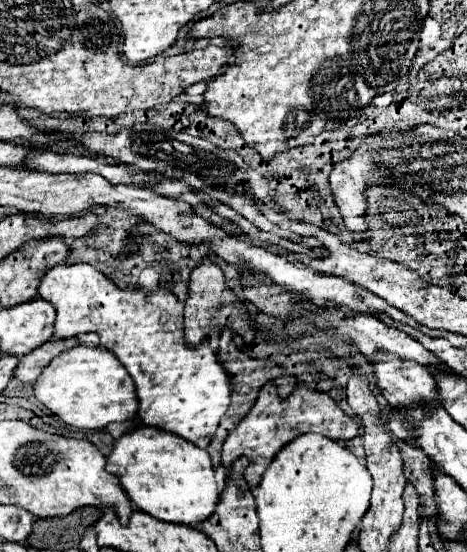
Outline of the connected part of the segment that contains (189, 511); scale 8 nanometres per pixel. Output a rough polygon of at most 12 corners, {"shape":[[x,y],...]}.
{"shape":[[138,425],[106,469],[140,511],[198,525],[220,491],[210,455]]}

